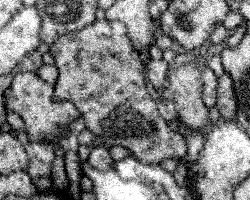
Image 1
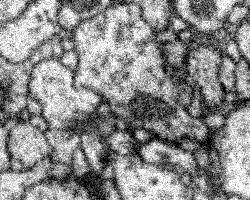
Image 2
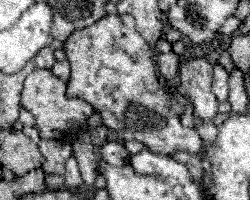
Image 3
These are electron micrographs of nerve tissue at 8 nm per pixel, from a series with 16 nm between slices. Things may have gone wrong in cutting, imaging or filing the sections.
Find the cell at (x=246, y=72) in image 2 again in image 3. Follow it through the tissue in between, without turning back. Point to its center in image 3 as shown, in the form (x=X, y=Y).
(x=238, y=95)

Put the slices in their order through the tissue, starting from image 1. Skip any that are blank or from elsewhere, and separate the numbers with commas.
1, 3, 2

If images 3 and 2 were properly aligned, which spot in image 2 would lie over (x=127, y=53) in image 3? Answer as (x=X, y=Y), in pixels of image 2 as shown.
(x=134, y=42)

